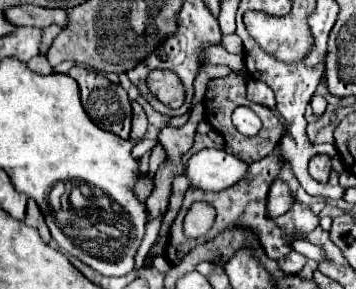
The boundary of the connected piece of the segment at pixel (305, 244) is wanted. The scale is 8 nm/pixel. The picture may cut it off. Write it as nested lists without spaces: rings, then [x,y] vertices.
[[[293,241],[291,248],[304,256],[307,256],[307,258],[311,258],[311,260],[315,260],[317,264],[323,262],[323,260],[327,260],[325,252],[320,247],[313,245],[308,241]]]

